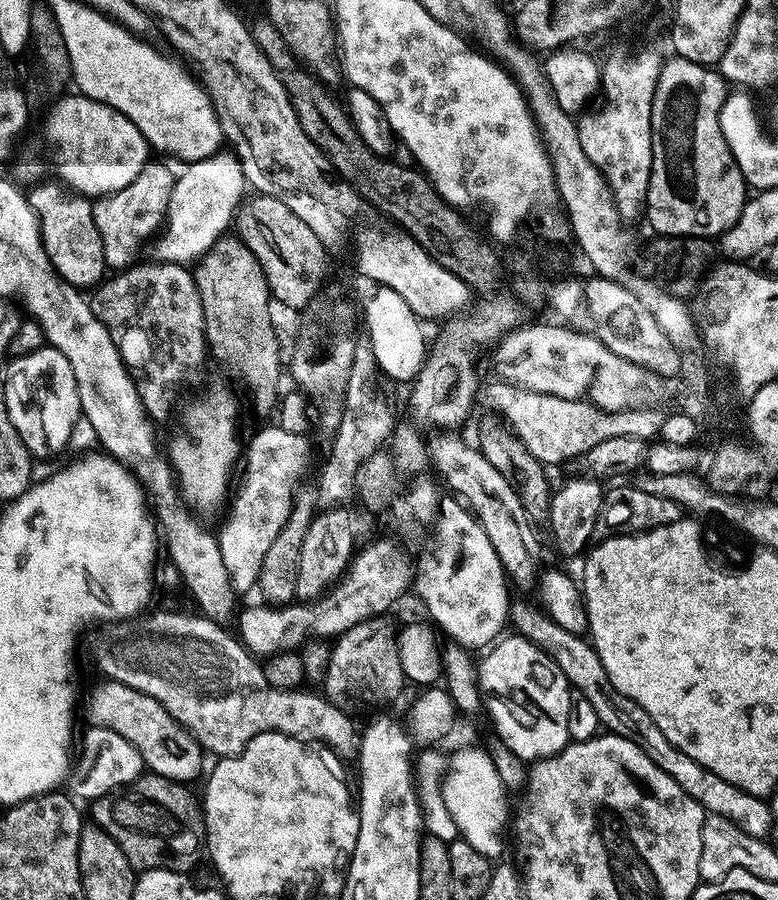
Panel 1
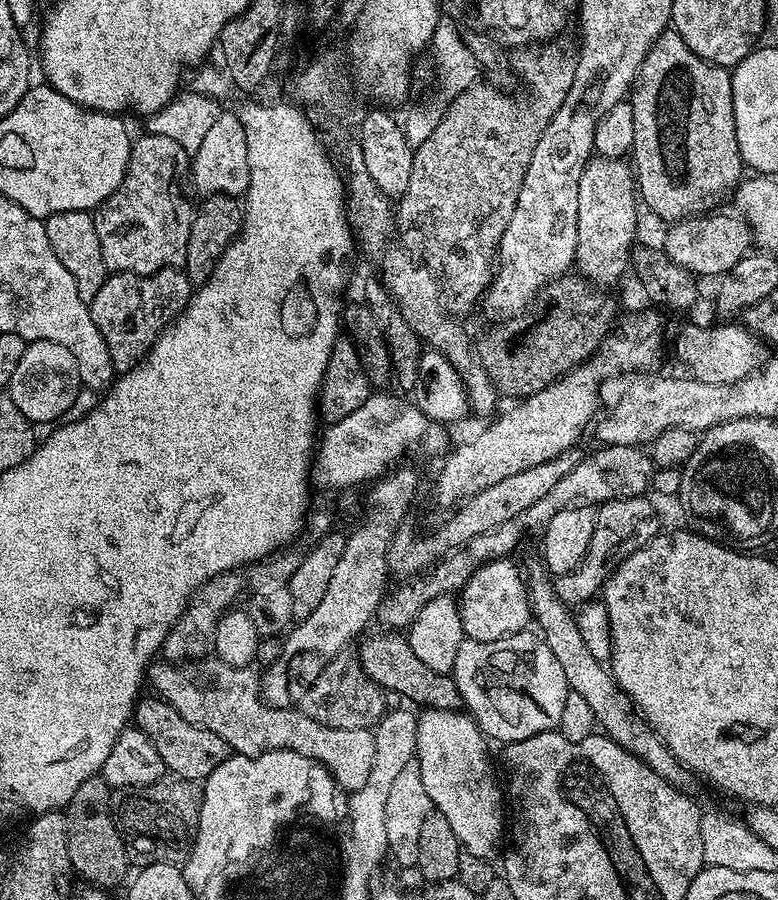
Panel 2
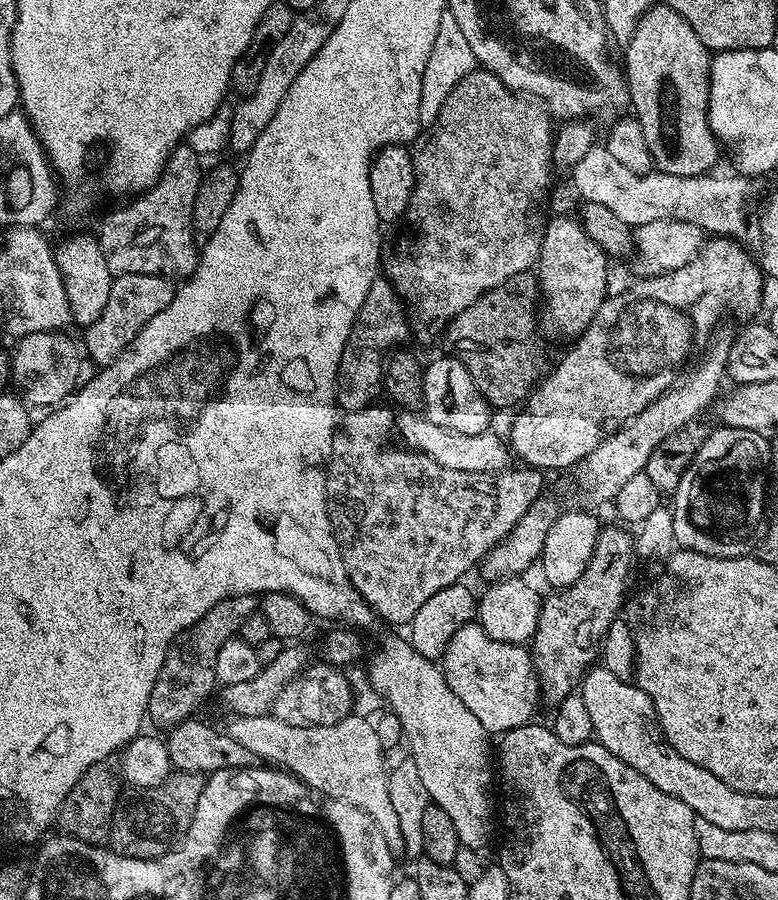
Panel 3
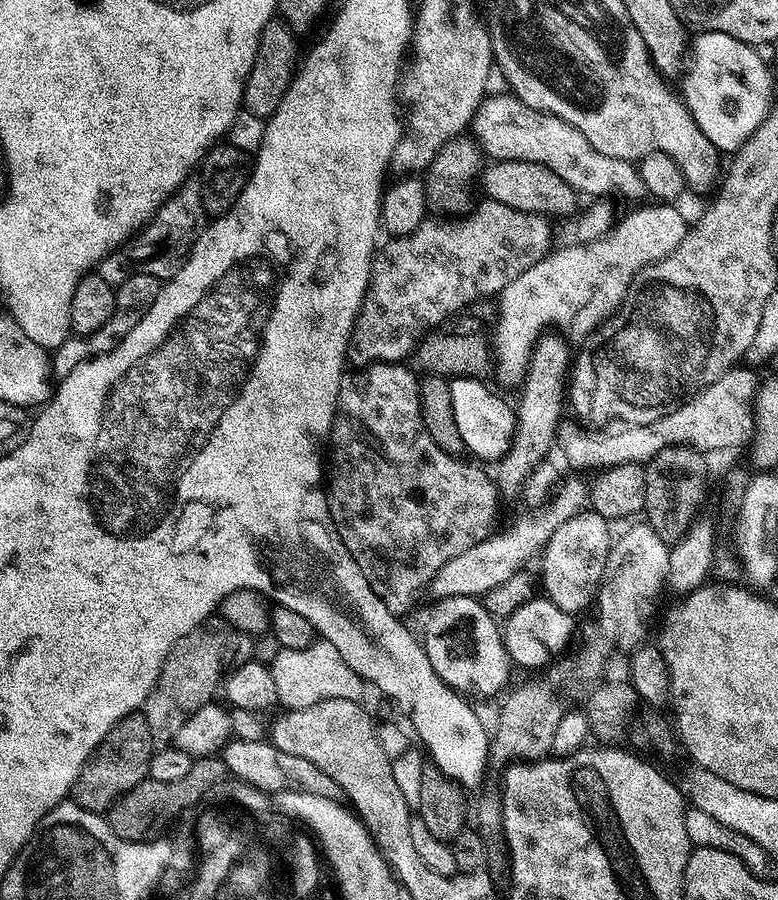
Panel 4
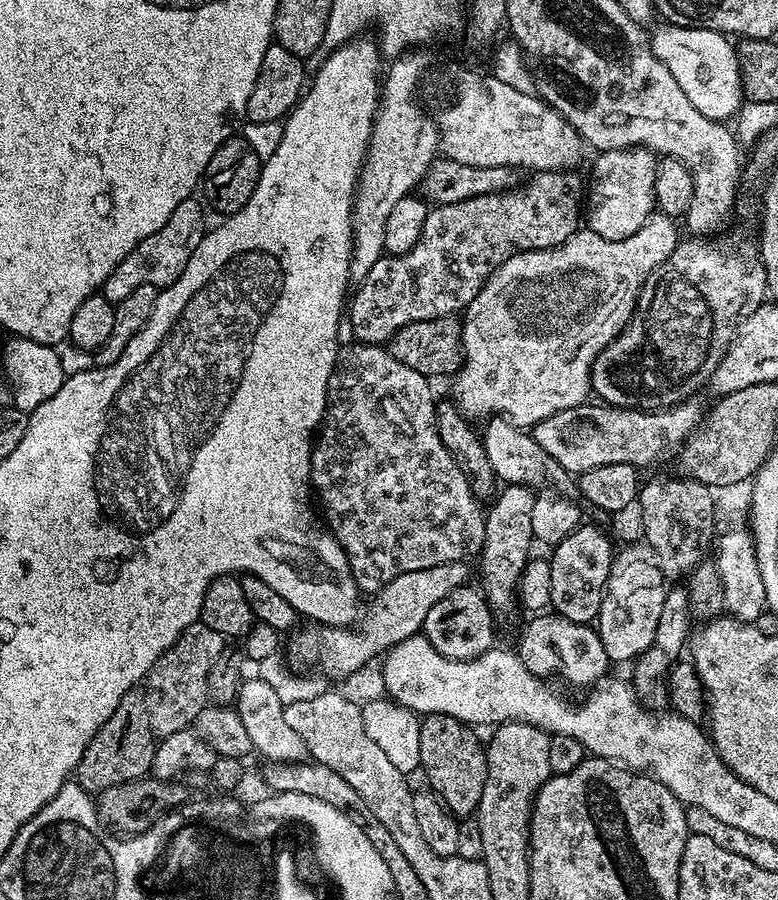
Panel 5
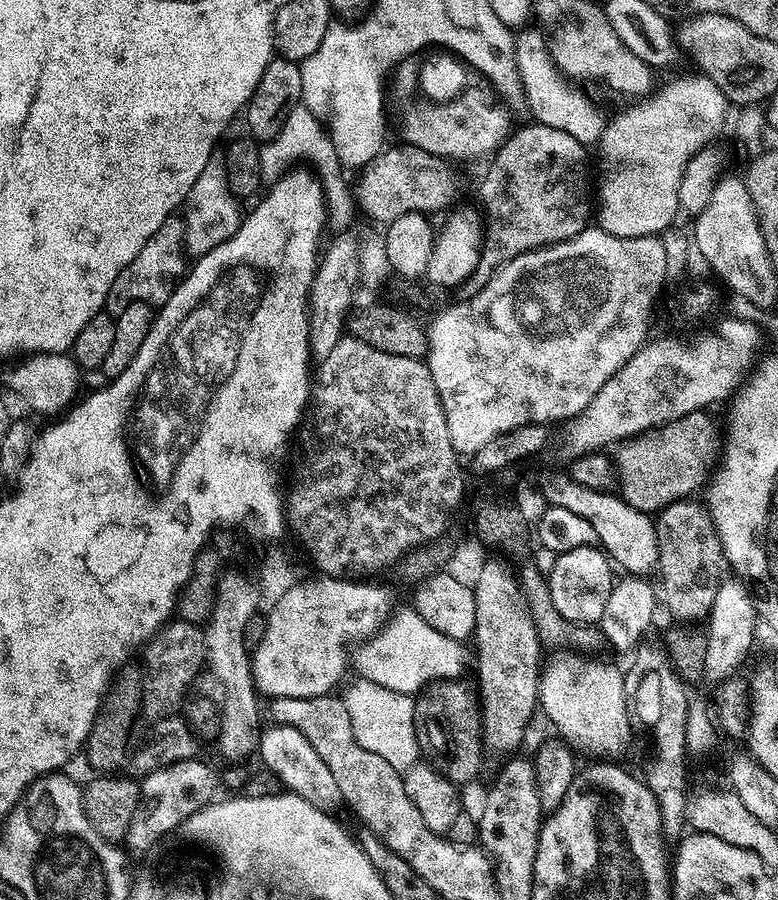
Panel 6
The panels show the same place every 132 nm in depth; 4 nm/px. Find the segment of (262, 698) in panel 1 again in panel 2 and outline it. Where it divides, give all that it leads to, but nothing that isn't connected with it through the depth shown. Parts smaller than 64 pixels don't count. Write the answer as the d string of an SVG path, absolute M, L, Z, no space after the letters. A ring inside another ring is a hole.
M215 658L163 663L153 662L146 669L147 683L152 683L156 691L153 693L178 710L186 722L221 736L233 753L255 756L258 752L290 750L323 764L336 779L337 789L345 793L366 786L372 767L378 762L378 749L369 729L331 728L295 707L268 707L258 695L258 680L252 677L251 667L235 668Z

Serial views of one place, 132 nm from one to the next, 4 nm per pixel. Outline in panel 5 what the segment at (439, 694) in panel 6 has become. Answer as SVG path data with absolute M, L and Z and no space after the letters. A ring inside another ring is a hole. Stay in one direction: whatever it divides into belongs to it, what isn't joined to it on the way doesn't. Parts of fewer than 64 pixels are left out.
M433 712L420 720L420 768L428 775L427 787L436 793L440 803L457 818L473 815L482 798L482 786L486 786L488 753L482 740L475 736L473 729L458 718Z

